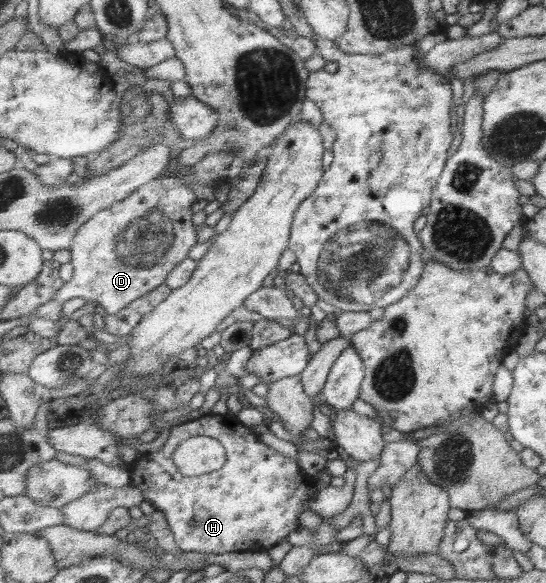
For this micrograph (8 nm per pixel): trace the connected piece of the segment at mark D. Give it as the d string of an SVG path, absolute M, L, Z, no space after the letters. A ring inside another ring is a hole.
M215 151L200 163L189 166L190 178L156 178L111 209L104 209L92 217L79 229L70 249L70 263L74 267L72 278L49 303L38 307L36 317L59 320L66 301L76 297L96 301L109 314L115 314L139 297L166 284L171 271L188 257L190 249L198 243L193 217L201 204L192 194L192 175L200 181L200 185L207 187L210 187L210 181L223 183L223 175L226 175L234 156L227 151Z

